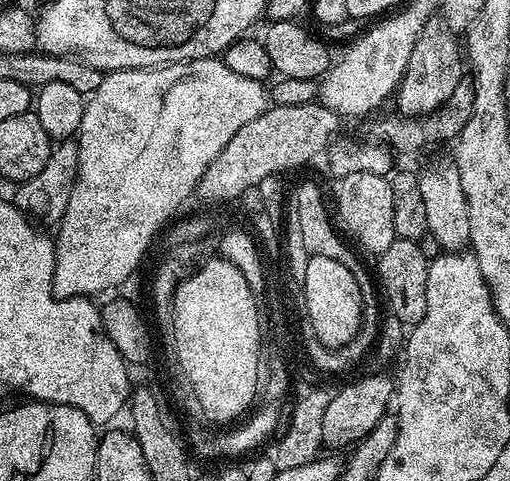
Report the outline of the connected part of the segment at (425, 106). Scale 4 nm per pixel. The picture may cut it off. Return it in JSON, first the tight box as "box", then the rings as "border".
{"box":[396,18,464,116],"border":[[[440,18],[429,20],[412,46],[412,58],[408,58],[408,67],[404,78],[398,83],[396,101],[397,111],[403,116],[428,116],[438,111],[444,102],[448,102],[452,90],[464,78],[464,52],[459,37]]]}

